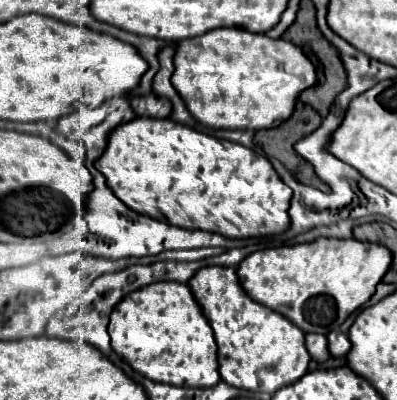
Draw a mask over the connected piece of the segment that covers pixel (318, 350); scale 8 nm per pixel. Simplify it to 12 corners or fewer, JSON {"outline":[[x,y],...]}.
{"outline":[[306,334],[306,350],[316,362],[330,358],[324,334]]}

